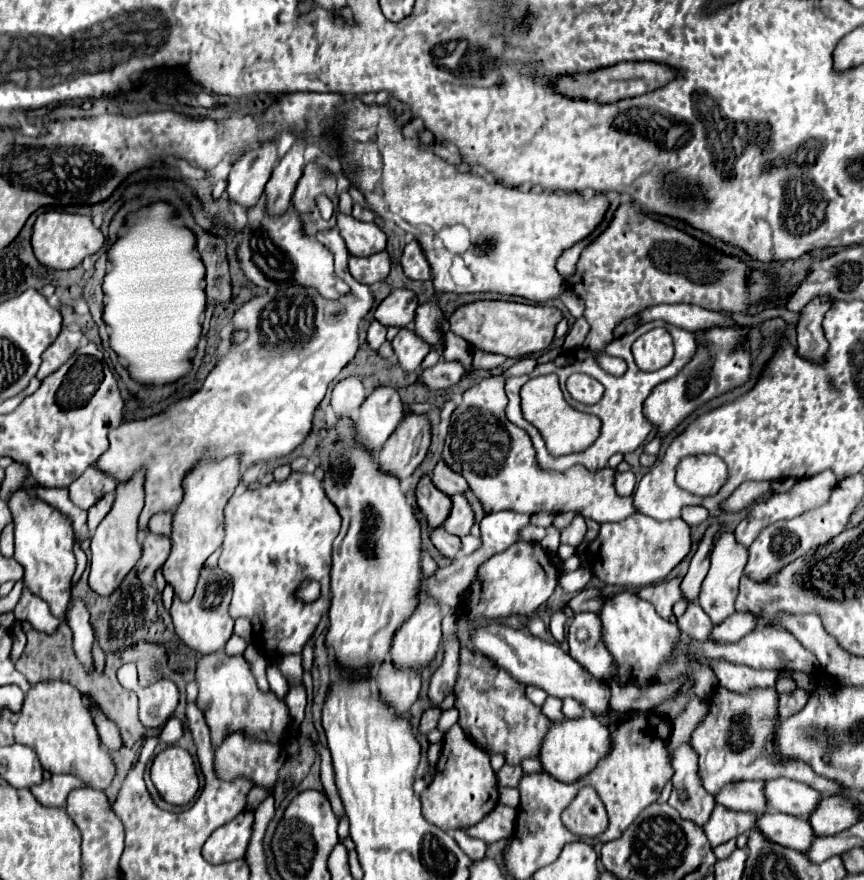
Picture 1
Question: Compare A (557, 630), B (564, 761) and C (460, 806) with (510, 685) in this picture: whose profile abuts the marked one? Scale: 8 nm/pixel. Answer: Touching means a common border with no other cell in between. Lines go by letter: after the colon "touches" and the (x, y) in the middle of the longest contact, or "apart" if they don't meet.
A: apart
B: touches (542, 739)
C: touches (471, 739)

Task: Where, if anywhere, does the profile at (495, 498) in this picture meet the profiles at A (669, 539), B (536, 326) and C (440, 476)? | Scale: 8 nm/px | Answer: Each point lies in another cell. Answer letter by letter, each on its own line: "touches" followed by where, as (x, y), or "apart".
A: touches (619, 521)
B: touches (523, 356)
C: touches (456, 472)

